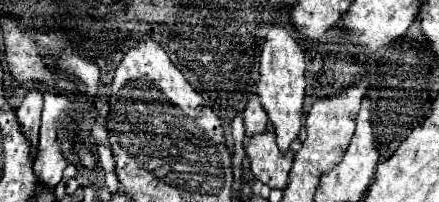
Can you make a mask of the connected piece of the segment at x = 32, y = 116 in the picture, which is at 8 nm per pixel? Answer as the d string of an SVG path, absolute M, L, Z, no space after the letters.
M30 89L22 105L18 107L18 121L22 125L22 131L30 137L34 145L38 145L38 129L40 129L40 113L42 113L42 93L38 89Z

